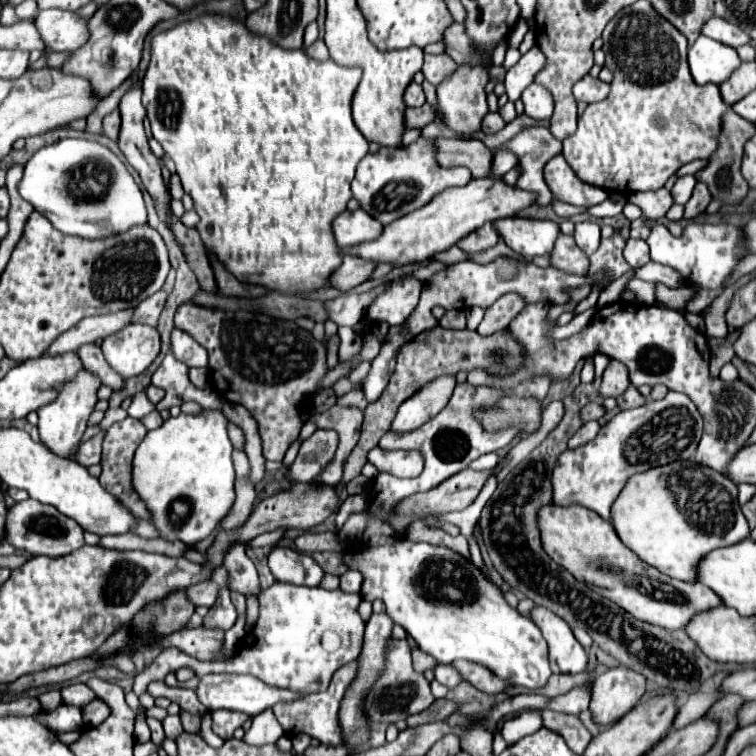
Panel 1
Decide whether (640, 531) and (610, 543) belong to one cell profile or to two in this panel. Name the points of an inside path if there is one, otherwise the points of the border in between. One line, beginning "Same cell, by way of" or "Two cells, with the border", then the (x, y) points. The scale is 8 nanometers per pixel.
Two cells, with the border (610, 520), (622, 543), (636, 553), (642, 561), (649, 563), (658, 571), (664, 573), (664, 575), (668, 575), (668, 577), (688, 583), (697, 582)

